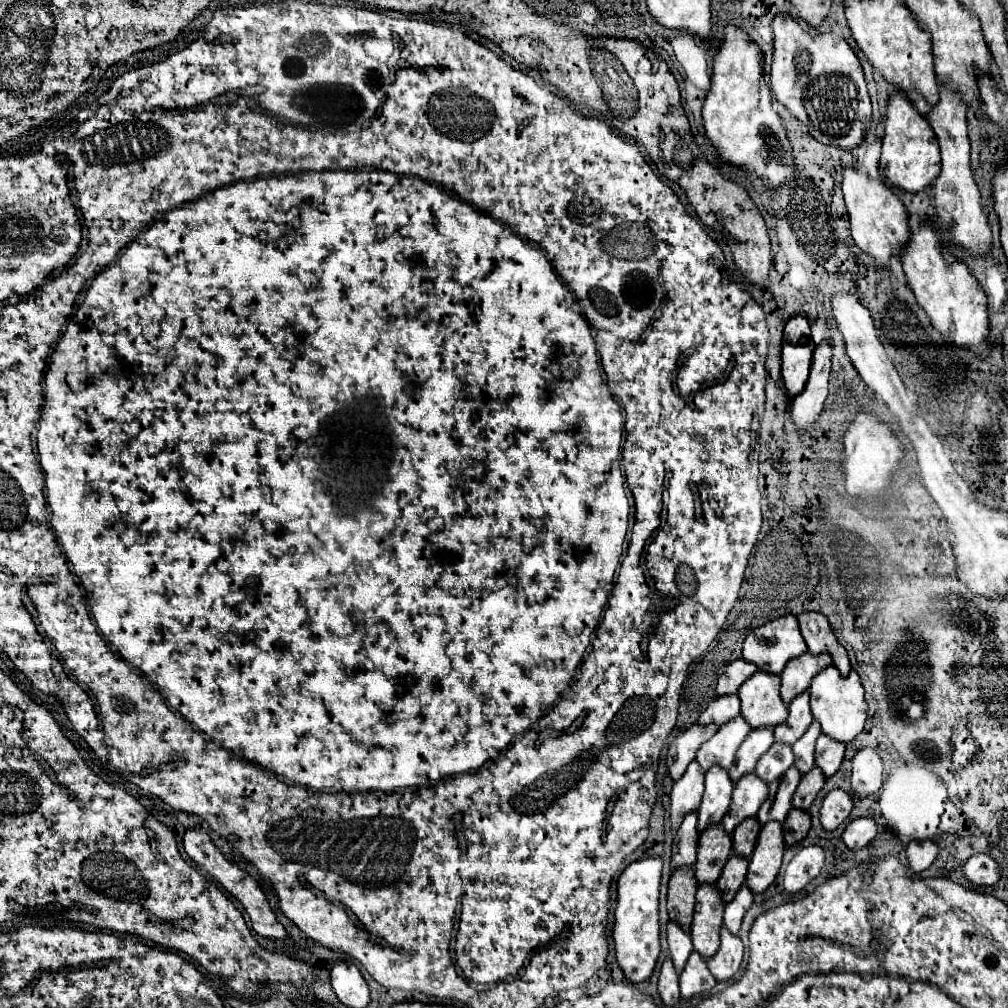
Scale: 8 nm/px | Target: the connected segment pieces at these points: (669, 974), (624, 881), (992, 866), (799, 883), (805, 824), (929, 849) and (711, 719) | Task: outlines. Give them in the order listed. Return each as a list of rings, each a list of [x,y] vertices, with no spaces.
[[[667,957],[663,967],[661,967],[661,975],[659,975],[659,995],[663,999],[665,1005],[675,1005],[681,997],[679,993],[679,975],[673,967],[673,961]]]
[[[643,857],[629,863],[617,881],[617,905],[615,905],[615,927],[613,941],[619,967],[625,977],[633,983],[647,981],[655,969],[661,953],[659,943],[659,883],[661,883],[661,857]]]
[[[977,853],[965,863],[965,877],[975,885],[995,885],[999,881],[999,875],[1001,867],[991,855]]]
[[[819,845],[801,847],[785,869],[785,891],[787,893],[801,891],[811,879],[819,875],[823,863],[825,863],[825,853]]]
[[[791,809],[791,813],[787,815],[787,819],[783,821],[783,835],[785,835],[785,845],[791,847],[795,843],[799,843],[807,831],[811,827],[811,815],[809,811],[801,811],[801,809]]]
[[[911,841],[907,845],[907,859],[909,859],[909,865],[915,873],[921,873],[925,871],[937,857],[937,843],[933,841]]]
[[[729,693],[723,697],[715,697],[707,709],[701,713],[699,723],[701,725],[709,725],[709,723],[717,723],[723,725],[731,719],[735,719],[741,713],[741,705],[739,705],[739,695],[737,693]]]

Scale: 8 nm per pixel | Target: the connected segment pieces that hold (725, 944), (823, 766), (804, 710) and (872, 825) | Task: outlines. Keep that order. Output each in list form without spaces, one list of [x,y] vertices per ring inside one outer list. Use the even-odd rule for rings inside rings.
[[[723,927],[721,929],[721,947],[711,957],[711,961],[707,961],[707,967],[711,969],[711,973],[715,973],[717,981],[727,981],[739,971],[741,961],[743,961],[741,939]]]
[[[821,735],[817,739],[817,749],[815,749],[815,759],[817,759],[817,767],[825,773],[825,777],[831,777],[845,755],[845,745],[841,741],[831,741],[831,737]]]
[[[803,691],[789,703],[789,717],[783,725],[775,727],[775,741],[793,745],[811,725],[813,715],[809,709],[809,691]]]
[[[859,817],[853,819],[845,831],[843,831],[843,841],[849,849],[861,849],[865,847],[873,837],[877,835],[877,823],[871,817]]]

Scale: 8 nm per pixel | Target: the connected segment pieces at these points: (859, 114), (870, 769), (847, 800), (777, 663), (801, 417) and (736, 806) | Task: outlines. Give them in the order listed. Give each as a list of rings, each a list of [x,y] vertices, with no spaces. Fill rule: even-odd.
[[[777,13],[773,19],[771,91],[825,145],[853,149],[863,141],[871,123],[863,67],[847,39],[835,33],[811,35],[789,13]]]
[[[861,747],[853,757],[851,787],[857,797],[867,797],[881,789],[883,763],[875,747]]]
[[[833,789],[825,799],[823,799],[823,807],[821,807],[821,825],[827,831],[837,829],[847,817],[849,811],[853,809],[853,797],[851,793],[843,791],[843,789]]]
[[[783,615],[753,629],[743,641],[743,659],[755,663],[761,671],[779,675],[791,657],[807,651],[797,617]]]
[[[823,339],[813,351],[813,363],[805,389],[793,397],[793,421],[799,429],[809,429],[823,411],[827,399],[827,379],[831,371],[831,343]]]
[[[749,773],[749,777],[743,777],[735,783],[733,799],[729,805],[729,811],[723,817],[723,827],[727,833],[733,833],[733,829],[747,817],[755,817],[761,803],[767,799],[769,787],[765,781],[759,781],[755,773]]]

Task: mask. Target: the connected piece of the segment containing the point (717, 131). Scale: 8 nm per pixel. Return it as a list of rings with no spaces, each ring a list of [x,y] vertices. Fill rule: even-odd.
[[[725,25],[723,43],[713,57],[711,87],[703,103],[703,125],[711,143],[729,163],[769,179],[773,187],[795,177],[791,145],[783,131],[781,117],[773,111],[771,99],[761,99],[763,53],[749,33],[735,25]]]

